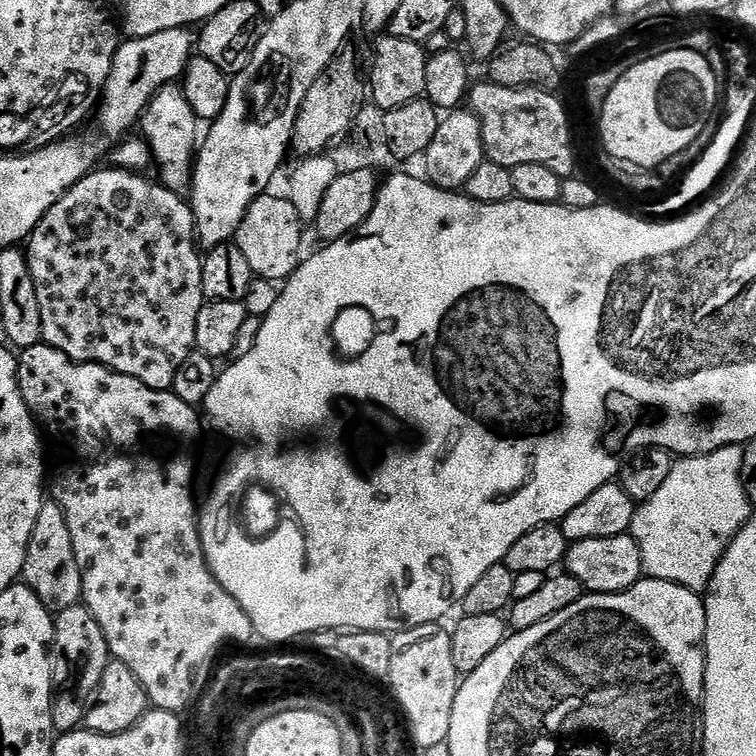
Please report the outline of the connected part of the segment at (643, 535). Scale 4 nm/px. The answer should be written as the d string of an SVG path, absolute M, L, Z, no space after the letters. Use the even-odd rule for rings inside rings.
M731 444L713 452L703 452L701 456L677 459L670 474L666 474L666 482L662 482L662 486L654 493L654 498L637 507L630 535L638 542L645 577L674 582L697 594L707 589L716 563L722 558L733 538L740 533L744 523L754 514L753 501L749 500L740 477L743 457L744 448Z

